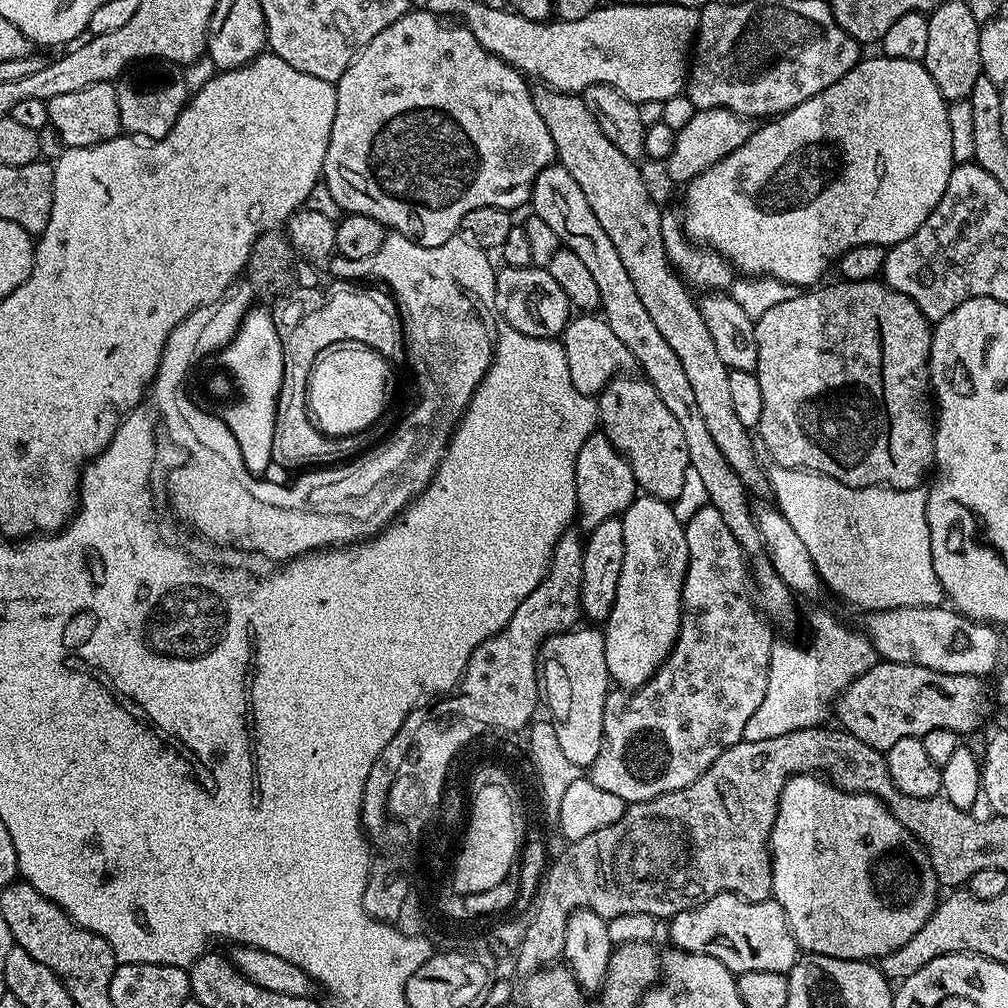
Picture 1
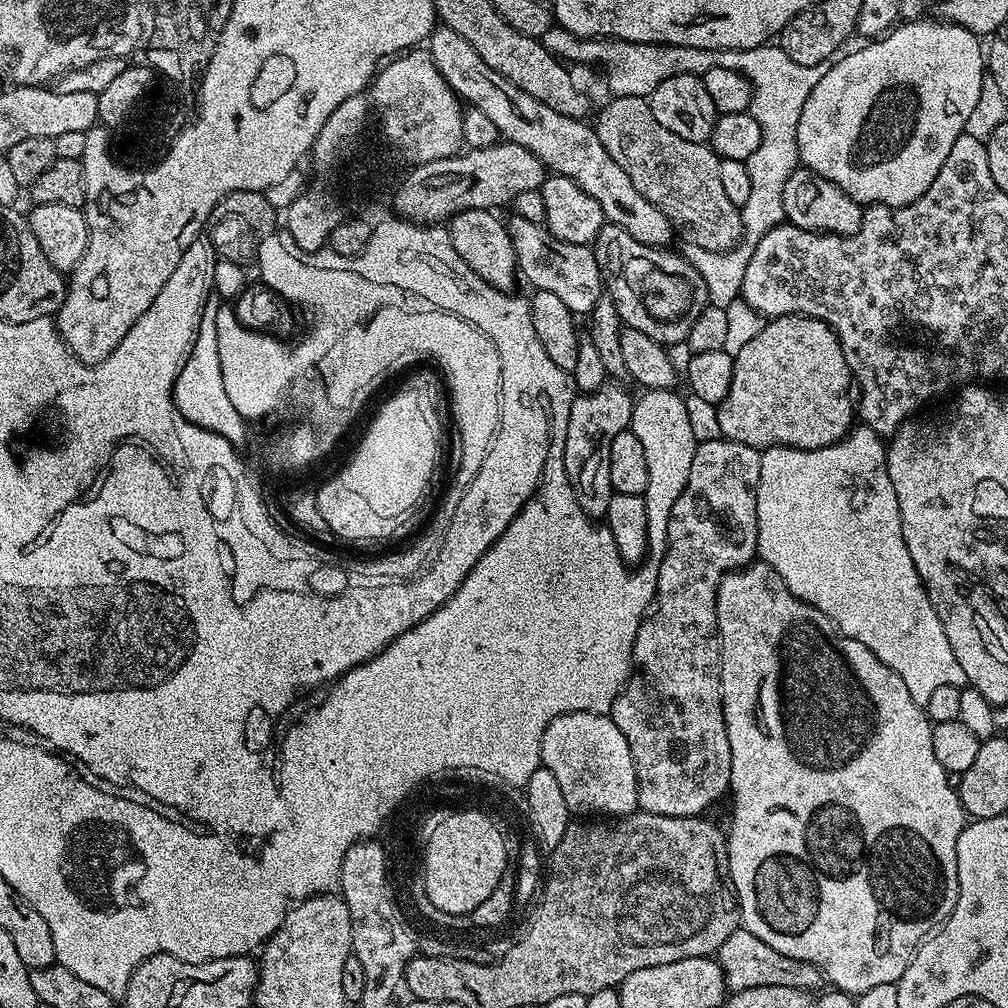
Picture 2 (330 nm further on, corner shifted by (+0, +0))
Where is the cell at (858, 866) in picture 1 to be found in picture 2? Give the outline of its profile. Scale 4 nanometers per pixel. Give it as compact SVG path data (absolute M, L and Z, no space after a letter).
M753 562L747 568L737 568L735 572L726 572L720 579L720 585L716 591L716 635L720 638L720 693L722 694L722 706L724 707L724 721L726 722L726 734L730 738L730 800L732 796L732 829L727 829L726 839L728 842L728 877L732 879L732 890L736 893L736 902L740 906L740 924L747 932L754 934L754 938L762 938L766 946L774 946L778 954L786 954L790 958L798 958L802 962L810 962L820 972L825 981L828 980L833 989L838 992L846 992L853 998L858 998L866 990L874 990L874 986L886 986L895 984L902 978L906 966L912 960L916 949L924 943L926 937L933 930L944 923L944 919L954 910L954 902L958 902L958 866L956 865L956 847L958 846L958 834L962 834L966 823L966 813L960 793L950 781L950 774L938 762L934 755L934 744L932 742L932 721L929 720L927 712L921 704L910 698L910 690L906 690L906 682L890 670L862 642L854 642L846 634L842 634L832 624L822 610L802 602L782 582L777 572L763 562Z

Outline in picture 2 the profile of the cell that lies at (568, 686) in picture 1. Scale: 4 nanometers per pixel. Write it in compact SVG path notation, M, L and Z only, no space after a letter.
M571 712L554 718L554 722L546 726L546 734L542 734L540 763L546 770L550 770L550 774L554 774L562 790L562 798L566 798L569 813L581 812L584 815L581 817L588 818L593 812L593 817L596 818L615 818L637 811L638 786L634 758L630 754L630 746L622 730L618 730L611 715L599 712Z

